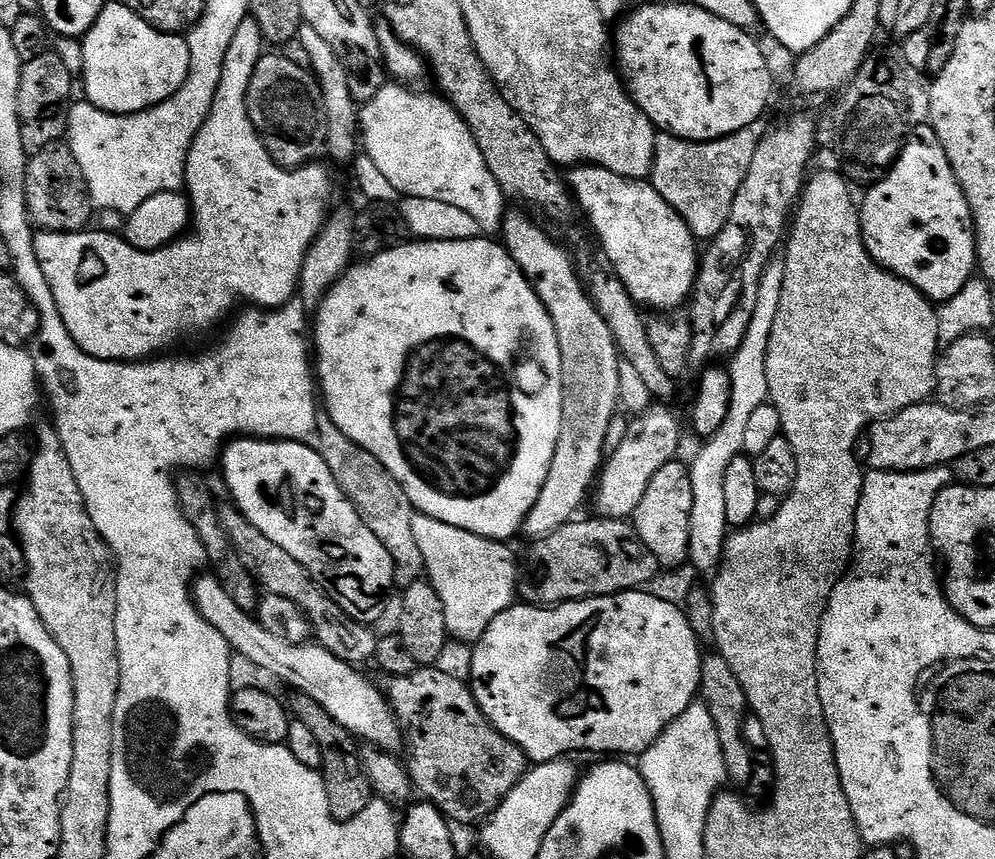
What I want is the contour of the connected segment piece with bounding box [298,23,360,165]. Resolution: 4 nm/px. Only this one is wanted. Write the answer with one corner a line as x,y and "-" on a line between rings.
305,23
300,27
299,44
301,50
304,51
305,58
303,57
303,59
310,65
310,71
320,83
320,89
322,90
322,102
326,114
326,156
329,156
327,159
329,161
337,160
340,164
351,165
358,155
360,114
358,102
350,94
350,82
344,69
344,63
334,50
334,46
329,46
319,36
318,30
314,30
314,26

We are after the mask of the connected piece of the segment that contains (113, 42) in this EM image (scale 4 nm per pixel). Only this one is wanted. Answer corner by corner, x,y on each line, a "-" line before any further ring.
118,2
105,3
102,14
94,22
94,26
82,37
84,46
84,92
87,103
99,108
101,112
109,112
112,116
131,118
137,112
147,112
149,108
166,102
186,82
190,70
190,46
183,35
174,32
159,32
150,26
134,10
122,6

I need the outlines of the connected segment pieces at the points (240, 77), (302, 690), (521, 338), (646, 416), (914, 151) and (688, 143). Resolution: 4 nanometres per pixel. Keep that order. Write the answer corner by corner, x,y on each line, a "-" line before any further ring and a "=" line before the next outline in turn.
246,19
238,31
234,33
230,41
230,50
226,50
226,62
222,62
222,82
218,82
218,94
214,94
214,106
212,113
202,122
202,130
194,138
194,142
188,151
185,162
184,185
188,203
190,205
190,231
187,233
188,240
177,238
171,244
165,244
163,248
156,248
153,252
147,252
141,248
135,248
129,244
123,235
111,236
108,232
46,232
43,230
35,233
36,241
34,250
38,254
38,262
42,266
42,274
46,274
46,291
51,303
56,303
55,315
70,330
70,338
74,338
77,349
86,356
93,356
95,360
122,360
135,362
164,354
179,336
192,336
195,332
208,332
239,300
245,300
245,305
271,310
283,308
289,300
297,295
300,286
300,271
304,255
308,248
316,240
316,235
324,228
324,222
330,215
332,204
332,172
327,168
327,163
313,162
305,164
302,168
281,168
274,162
274,158
266,150
266,146
260,140
260,136
254,130
248,113
248,91
250,90
250,78
254,78
254,66
266,54
266,45
262,38
262,30
258,30
258,22
=
197,575
190,591
196,608
226,638
233,653
244,660
249,660
256,668
285,680
302,696
310,696
319,702
326,710
331,720
337,720
353,737
359,738
365,745
378,748
382,752
395,753
396,747
402,744
402,729
396,720
396,713
388,703
387,695
380,692
363,676
363,671
353,665
342,662
330,650
320,647
315,642
307,644
291,644
286,638
278,638
278,634
270,634
260,625
259,619
253,613
242,610
230,594
220,585
215,575
=
417,239
415,242
412,242
416,244
411,244
411,242
397,244
396,247
388,248
376,256
361,259
359,261
361,264
359,262
353,263
348,271
341,276
340,281
324,295
319,308
315,309
314,372
318,377
318,392
322,397
323,407
324,404
328,407
328,412
326,412
327,419
332,420
334,426
338,426
338,430
342,430
342,434
346,434
346,438
350,438
350,442
358,442
358,446
362,446
362,450
370,450
370,454
374,454
374,458
378,458
378,462
382,462
382,466
386,466
386,470
390,470
390,474
394,474
398,486
402,486
406,498
410,498
413,509
419,515
438,518
438,522
446,522
446,526
458,526
462,530
470,530
470,534
478,534
487,540
508,542
511,541
510,538
515,532
519,533
523,529
525,518
530,514
530,510
534,510
534,502
538,502
538,494
542,494
542,486
546,486
546,478
550,474
550,466
554,462
554,450
558,446
558,438
562,434
562,350
558,346
558,334
554,330
554,322
550,318
546,306
542,306
538,294
532,288
532,283
524,277
518,262
514,262
514,258
508,253
503,243
496,241
495,244
492,240
495,239
=
664,402
653,403
629,423
628,437
614,454
603,461
594,484
597,517
606,520
628,520
638,510
638,502
650,486
650,478
670,461
677,459
680,448
680,420
=
924,126
924,128
913,127
905,139
904,147
900,149
900,157
892,163
891,168
885,172
883,178
876,181
865,192
868,193
864,196
864,204
862,200
862,203
859,205
860,236
864,240
864,245
870,254
870,258
874,258
876,264
881,264
887,272
892,272
898,278
902,278
906,282
913,284
927,300
933,302
943,302
954,298
966,286
968,280
973,279
978,265
976,262
976,227
972,221
972,211
966,202
966,194
962,190
962,186
950,166
950,158
946,158
946,150
942,150
942,142
938,142
938,134
931,126
=
743,128
720,140
702,141
657,135
650,183
688,223
697,241
710,242
726,226
738,186
742,186
742,178
754,162
754,150
760,145
760,136
754,133
752,128

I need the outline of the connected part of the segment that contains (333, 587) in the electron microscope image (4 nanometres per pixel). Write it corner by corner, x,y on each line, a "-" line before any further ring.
232,438
225,443
222,449
222,455
218,460
218,468
224,471
224,484
228,487
231,503
235,508
246,517
254,526
258,526
258,530
262,530
262,534
266,534
266,538
270,538
270,542
282,546
282,550
286,550
286,554
290,554
290,558
294,558
300,565
312,575
313,580
324,589
324,593
330,597
333,602
344,611
345,617
350,620
358,620
361,622
373,622
384,612
384,599
388,596
388,591
393,591
394,581
396,579
396,567
392,565
390,554
386,554
386,546
382,546
382,542
376,536
370,526
366,526
366,522
358,514
356,507
346,498
346,494
338,486
338,482
334,478
334,474
330,474
330,466
326,466
326,462
322,458
322,454
313,445
299,444
293,440
265,440
263,438

